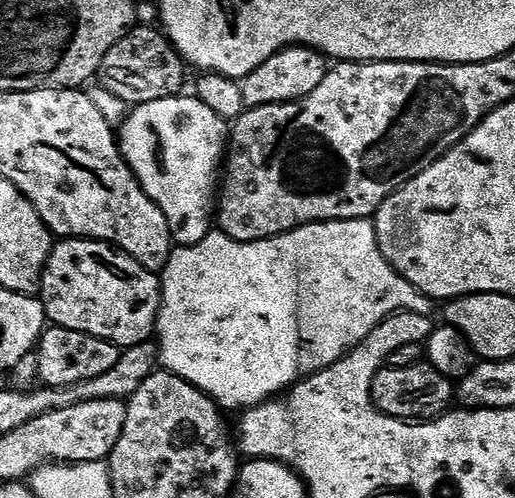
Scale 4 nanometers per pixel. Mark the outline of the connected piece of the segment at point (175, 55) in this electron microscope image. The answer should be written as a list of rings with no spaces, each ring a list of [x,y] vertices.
[[[134,26],[120,41],[116,41],[116,45],[112,45],[112,49],[108,49],[102,68],[98,70],[100,85],[116,93],[116,97],[128,105],[173,99],[183,94],[187,64],[165,34],[157,26],[154,27]]]

